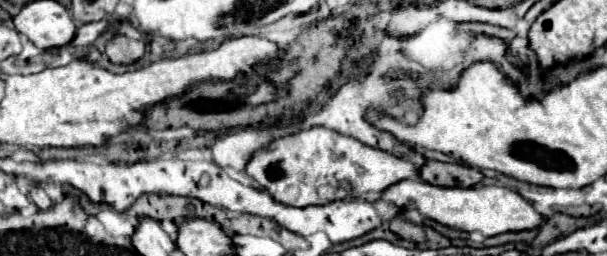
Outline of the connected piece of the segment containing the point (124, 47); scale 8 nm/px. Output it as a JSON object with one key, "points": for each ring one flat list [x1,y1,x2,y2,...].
{"points":[[116,36,108,42,106,46,106,56,110,58,112,64,132,64,140,60,146,52,146,44,126,38,126,36]]}

